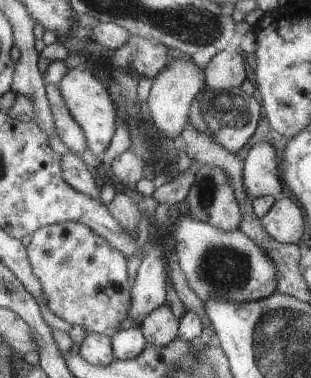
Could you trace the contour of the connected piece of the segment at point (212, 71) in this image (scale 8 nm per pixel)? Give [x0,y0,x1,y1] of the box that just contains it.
[204,50,249,90]

